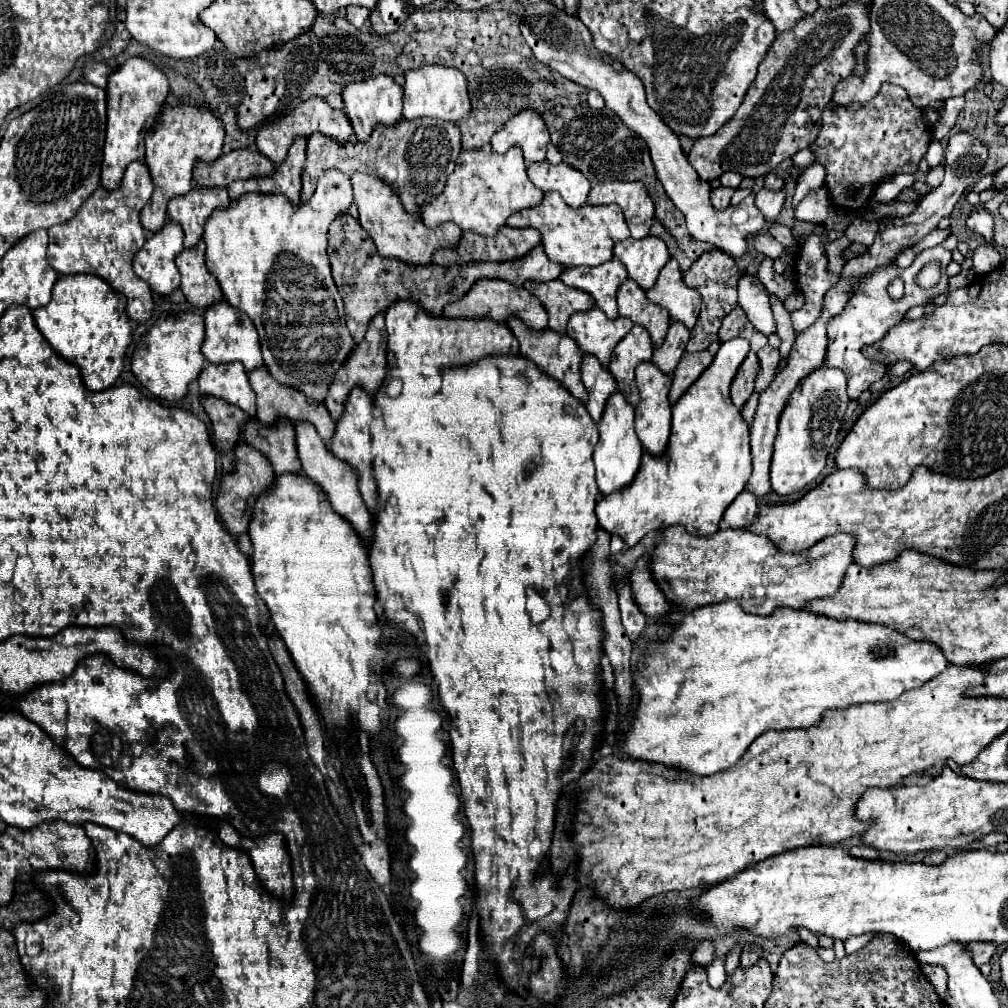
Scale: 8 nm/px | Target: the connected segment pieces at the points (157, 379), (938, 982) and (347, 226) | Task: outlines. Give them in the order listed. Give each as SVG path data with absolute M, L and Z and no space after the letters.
M186 311L170 317L160 317L156 325L138 343L132 355L132 373L150 395L166 401L180 401L188 393L188 385L196 381L202 369L208 365L204 355L200 355L202 341L204 341L202 313Z
M920 963L920 967L922 967L922 973L926 975L926 979L934 985L936 993L942 999L946 993L946 969L938 967L938 965L928 965L928 963Z
M346 215L340 217L330 227L330 257L332 257L332 277L342 293L344 307L346 307L346 325L354 343L360 343L366 335L368 323L378 315L386 313L392 303L398 299L414 299L420 303L428 315L440 317L448 303L458 301L464 291L472 289L472 285L480 279L502 279L516 287L522 287L526 281L552 281L560 277L562 267L556 267L546 255L542 247L530 251L526 259L518 259L516 263L468 263L464 267L448 267L442 269L438 265L430 265L424 269L408 267L398 263L396 259L382 259L370 239L370 235L360 227L360 223Z

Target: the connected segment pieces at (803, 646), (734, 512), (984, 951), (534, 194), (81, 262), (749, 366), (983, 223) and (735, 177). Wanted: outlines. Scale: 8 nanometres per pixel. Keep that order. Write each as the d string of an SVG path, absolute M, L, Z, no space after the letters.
M724 601L724 603L716 603L716 605L704 605L698 607L690 613L686 613L678 625L674 627L674 633L670 635L670 639L660 645L660 643L652 643L646 659L638 665L638 673L634 679L634 685L640 693L640 705L638 705L638 713L636 719L632 723L632 727L626 731L626 739L622 745L622 751L644 759L644 761L654 761L654 763L664 763L670 767L680 767L698 775L712 775L724 769L730 769L746 751L746 747L764 731L768 729L802 729L802 727L812 727L820 721L822 713L828 709L846 709L852 703L868 703L868 701L892 701L896 697L900 697L904 691L908 689L916 689L920 685L924 685L926 681L934 679L936 675L940 675L946 669L948 661L944 657L944 651L930 643L930 641L916 641L906 637L904 633L890 629L888 625L878 625L878 623L866 623L866 621L858 621L858 619L832 619L826 615L814 615L806 609L792 609L792 607L776 607L774 613L770 615L750 615L746 613L740 603L736 601Z
M742 491L724 513L724 521L732 529L750 527L756 521L756 517L758 517L758 501L748 491Z
M968 943L966 951L970 953L970 957L976 965L982 965L982 963L990 961L990 957L996 951L996 945L992 945L992 943Z
M512 147L512 151L504 155L484 153L484 151L462 151L460 159L456 159L456 171L448 177L448 183L428 207L424 207L422 221L428 229L436 229L442 223L456 223L462 231L474 231L484 237L494 237L504 225L506 219L522 209L532 209L542 203L544 193L538 187L532 187L524 157L520 149Z
M132 163L128 165L118 189L96 189L78 209L76 217L48 229L48 263L52 269L64 275L88 273L108 281L118 295L126 297L126 315L134 323L146 323L154 305L150 287L132 271L132 259L146 243L146 233L140 223L140 209L148 203L152 191L154 183L150 179L148 167L144 163Z
M750 351L750 353L746 355L746 359L742 361L742 365L740 365L740 369L738 369L738 373L736 373L736 377L732 379L732 385L730 385L730 399L732 399L732 403L734 403L738 409L740 409L740 407L748 401L748 397L752 395L756 373L758 373L758 359L756 359L756 355Z
M976 207L970 213L970 217L966 219L966 225L974 233L980 233L984 239L994 235L994 215L988 209L984 209L984 207Z
M726 171L726 173L720 177L720 183L722 183L724 187L738 189L740 183L742 183L742 175L740 175L740 173L734 173L734 171Z

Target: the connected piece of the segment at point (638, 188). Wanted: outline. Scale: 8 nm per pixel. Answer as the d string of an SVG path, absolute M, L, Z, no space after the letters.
M600 183L596 187L592 187L590 195L588 195L588 205L610 205L616 203L622 207L626 223L630 227L632 239L644 239L650 235L650 227L654 221L654 201L650 199L646 187L642 183Z

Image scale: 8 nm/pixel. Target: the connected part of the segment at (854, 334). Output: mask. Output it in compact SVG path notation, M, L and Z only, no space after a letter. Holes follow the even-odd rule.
M932 247L932 249L926 249L922 251L914 263L908 267L908 269L898 269L894 267L894 263L890 263L888 267L882 267L882 271L874 271L872 275L860 279L860 285L854 289L854 295L850 297L848 305L844 307L844 311L840 315L836 315L836 319L832 319L828 323L828 351L826 351L826 359L824 359L824 365L826 367L838 367L842 369L842 373L846 375L848 379L848 397L850 399L858 399L874 381L882 379L884 373L886 373L886 365L884 363L876 363L876 361L870 361L862 355L862 347L864 343L876 343L880 339L886 337L886 333L900 325L904 313L914 307L914 305L926 305L932 297L938 297L946 287L948 287L948 275L946 275L946 265L952 261L950 257L950 251L946 251L944 247ZM928 261L938 261L942 265L942 279L936 287L924 291L920 289L916 283L914 283L914 275L922 269L922 265L926 265ZM900 277L906 285L906 293L900 301L892 301L888 297L888 285L892 279Z

